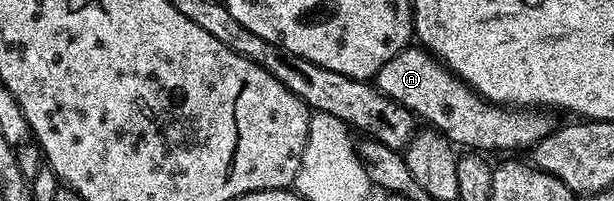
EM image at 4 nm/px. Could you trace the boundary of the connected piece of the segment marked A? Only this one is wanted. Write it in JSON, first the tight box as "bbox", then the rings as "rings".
{"bbox":[376,47,552,151],"rings":[[[407,47],[380,67],[376,87],[411,113],[422,117],[427,126],[450,138],[455,146],[466,145],[470,151],[484,149],[526,149],[543,141],[552,132],[545,112],[534,107],[507,107],[491,103],[479,95],[462,78],[425,48]]]}

